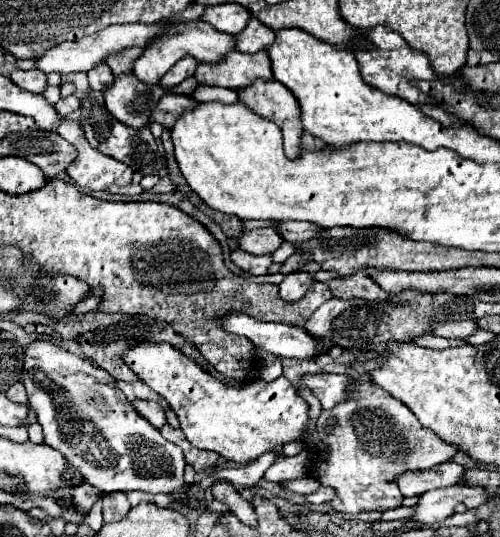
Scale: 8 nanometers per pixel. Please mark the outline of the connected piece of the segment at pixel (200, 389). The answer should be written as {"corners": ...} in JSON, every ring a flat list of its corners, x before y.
{"corners":[[166,342,134,344,124,350,120,358,146,386,150,386,150,390,170,404,188,442,200,450,212,450,226,460,248,464,260,454,272,452,278,444,302,440,308,424,308,404,294,392,292,382,284,376,272,382,258,378,232,386,200,368,194,360]]}

